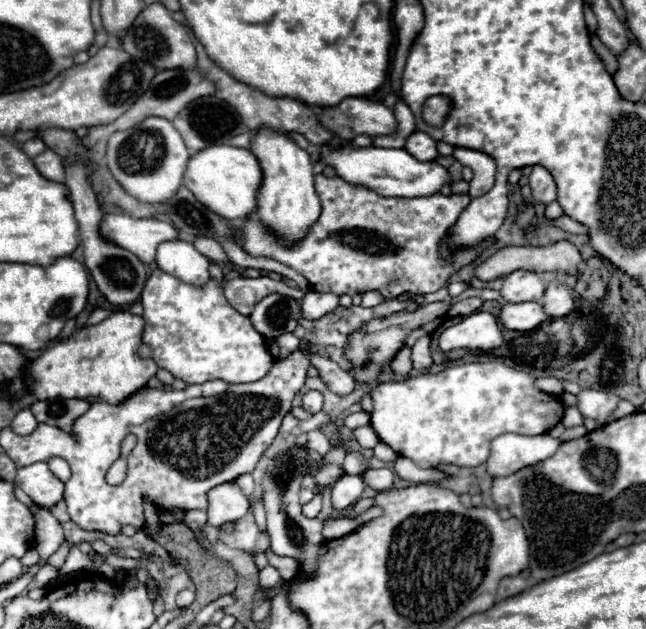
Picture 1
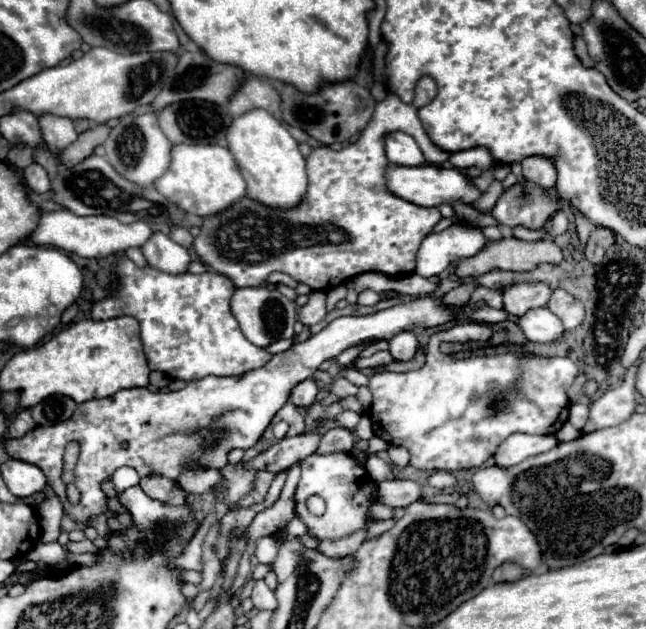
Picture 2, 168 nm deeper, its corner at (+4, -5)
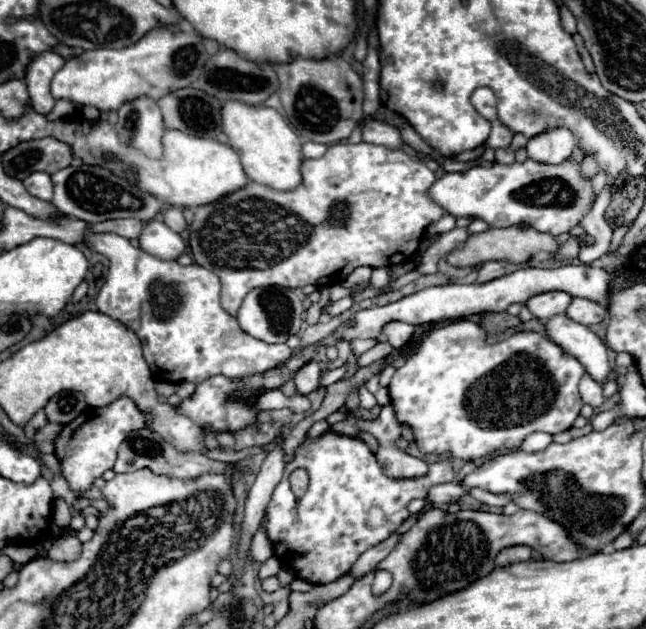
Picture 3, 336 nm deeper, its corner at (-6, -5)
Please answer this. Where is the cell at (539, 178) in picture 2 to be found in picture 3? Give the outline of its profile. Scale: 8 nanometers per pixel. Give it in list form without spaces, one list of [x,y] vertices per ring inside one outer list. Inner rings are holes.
[[[548,129],[546,133],[538,133],[528,139],[528,157],[540,163],[558,165],[570,157],[576,147],[576,139],[570,129]]]

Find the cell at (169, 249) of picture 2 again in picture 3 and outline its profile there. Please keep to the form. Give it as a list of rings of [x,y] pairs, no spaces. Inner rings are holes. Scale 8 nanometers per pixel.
[[[160,219],[148,221],[142,227],[142,237],[138,237],[138,241],[146,253],[160,259],[174,261],[178,255],[186,251],[184,239],[178,233],[174,233],[170,227],[166,227]]]

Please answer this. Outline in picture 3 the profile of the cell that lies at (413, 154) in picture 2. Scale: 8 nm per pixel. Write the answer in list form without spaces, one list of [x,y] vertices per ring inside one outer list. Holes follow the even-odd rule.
[[[376,119],[364,121],[362,141],[384,145],[384,147],[390,147],[390,149],[400,149],[402,147],[400,131],[396,127],[392,127],[392,125],[386,125],[386,123],[376,121]]]

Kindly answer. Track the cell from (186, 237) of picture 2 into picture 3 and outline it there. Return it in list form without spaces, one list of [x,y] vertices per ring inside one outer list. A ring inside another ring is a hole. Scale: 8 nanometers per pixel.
[[[168,207],[162,215],[164,215],[164,223],[166,223],[172,231],[180,233],[180,231],[184,231],[184,229],[186,229],[184,215],[182,215],[182,211],[180,211],[178,207]]]

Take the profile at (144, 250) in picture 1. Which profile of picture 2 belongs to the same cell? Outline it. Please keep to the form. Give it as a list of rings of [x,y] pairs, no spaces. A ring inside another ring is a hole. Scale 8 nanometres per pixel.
[[[60,209],[60,211],[50,211],[50,213],[44,211],[42,213],[36,231],[30,235],[30,241],[36,243],[36,245],[54,245],[62,251],[76,253],[80,257],[102,259],[102,257],[110,257],[110,255],[116,255],[116,253],[124,253],[132,247],[142,247],[144,241],[148,241],[148,237],[152,233],[154,231],[144,221],[136,221],[132,225],[122,225],[114,217],[104,217],[104,215],[76,217],[68,209]]]

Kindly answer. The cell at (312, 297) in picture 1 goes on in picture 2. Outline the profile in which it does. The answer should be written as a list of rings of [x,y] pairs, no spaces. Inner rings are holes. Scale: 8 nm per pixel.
[[[312,291],[308,295],[308,303],[298,309],[298,321],[304,325],[316,325],[328,315],[326,311],[326,293],[324,291]]]

